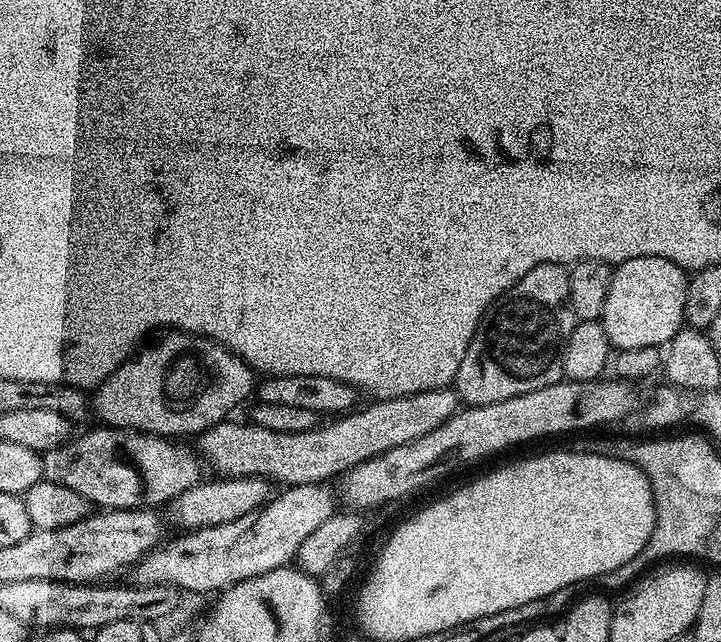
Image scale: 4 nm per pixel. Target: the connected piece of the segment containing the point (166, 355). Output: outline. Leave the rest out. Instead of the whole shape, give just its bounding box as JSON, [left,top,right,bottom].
[90,326,257,438]

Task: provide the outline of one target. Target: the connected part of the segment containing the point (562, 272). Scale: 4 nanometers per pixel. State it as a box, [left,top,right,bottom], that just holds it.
[454,264,577,406]

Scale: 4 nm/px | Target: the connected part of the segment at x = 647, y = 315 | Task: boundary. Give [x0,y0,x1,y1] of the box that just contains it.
[599,256,689,349]

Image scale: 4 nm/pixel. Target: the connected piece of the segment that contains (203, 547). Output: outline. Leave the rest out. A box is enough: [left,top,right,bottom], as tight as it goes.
[135,483,337,594]

